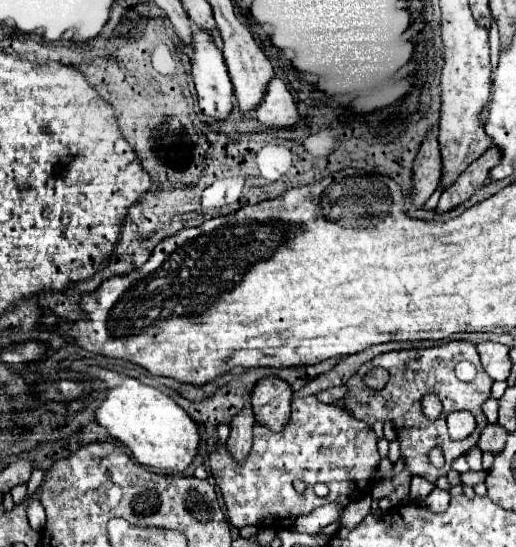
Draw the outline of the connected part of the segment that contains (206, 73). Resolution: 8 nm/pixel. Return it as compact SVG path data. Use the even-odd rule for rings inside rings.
M195 31L193 33L193 81L195 81L195 87L197 87L197 95L199 95L199 107L201 111L211 117L213 121L225 121L229 119L235 103L233 103L233 83L229 79L229 73L227 73L227 65L225 65L225 59L219 51L219 47L215 45L213 37L207 33L207 31Z

